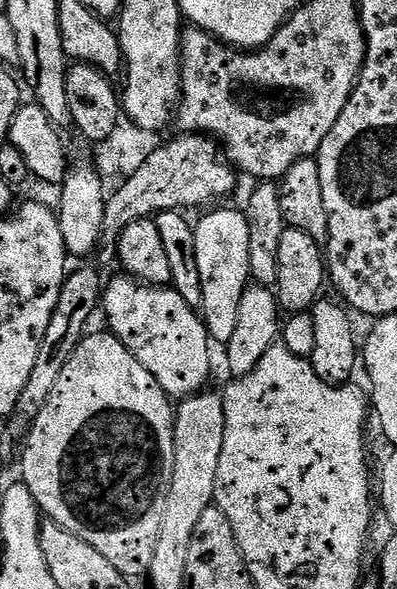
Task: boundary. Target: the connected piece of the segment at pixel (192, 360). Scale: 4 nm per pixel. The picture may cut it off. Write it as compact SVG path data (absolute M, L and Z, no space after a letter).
M119 276L112 283L107 283L102 294L102 314L108 317L107 329L126 349L158 380L158 384L168 393L169 399L183 400L191 398L193 394L201 393L212 374L212 350L208 330L204 326L203 317L191 306L178 296L178 292L171 288L149 286L141 284L131 277Z

